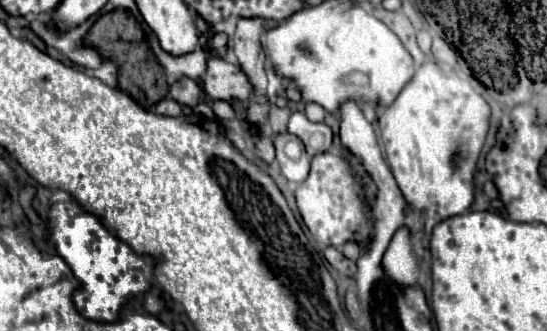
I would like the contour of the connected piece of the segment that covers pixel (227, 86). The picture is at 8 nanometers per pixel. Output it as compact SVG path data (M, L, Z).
M217 56L207 58L203 90L211 100L225 100L225 102L235 102L235 100L247 102L249 94L253 92L245 74L241 74L241 68Z

